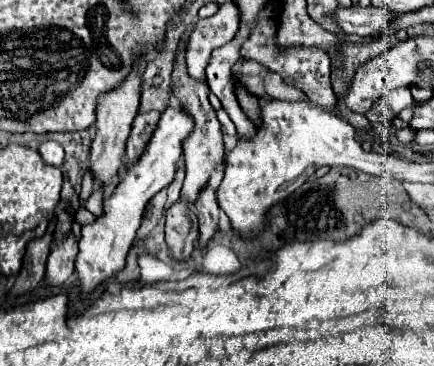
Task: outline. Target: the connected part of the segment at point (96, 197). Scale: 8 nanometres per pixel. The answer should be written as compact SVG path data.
M94 185L94 191L92 191L92 195L86 199L84 207L86 207L90 213L94 213L94 215L102 215L102 199L104 199L102 187L100 187L100 185Z

